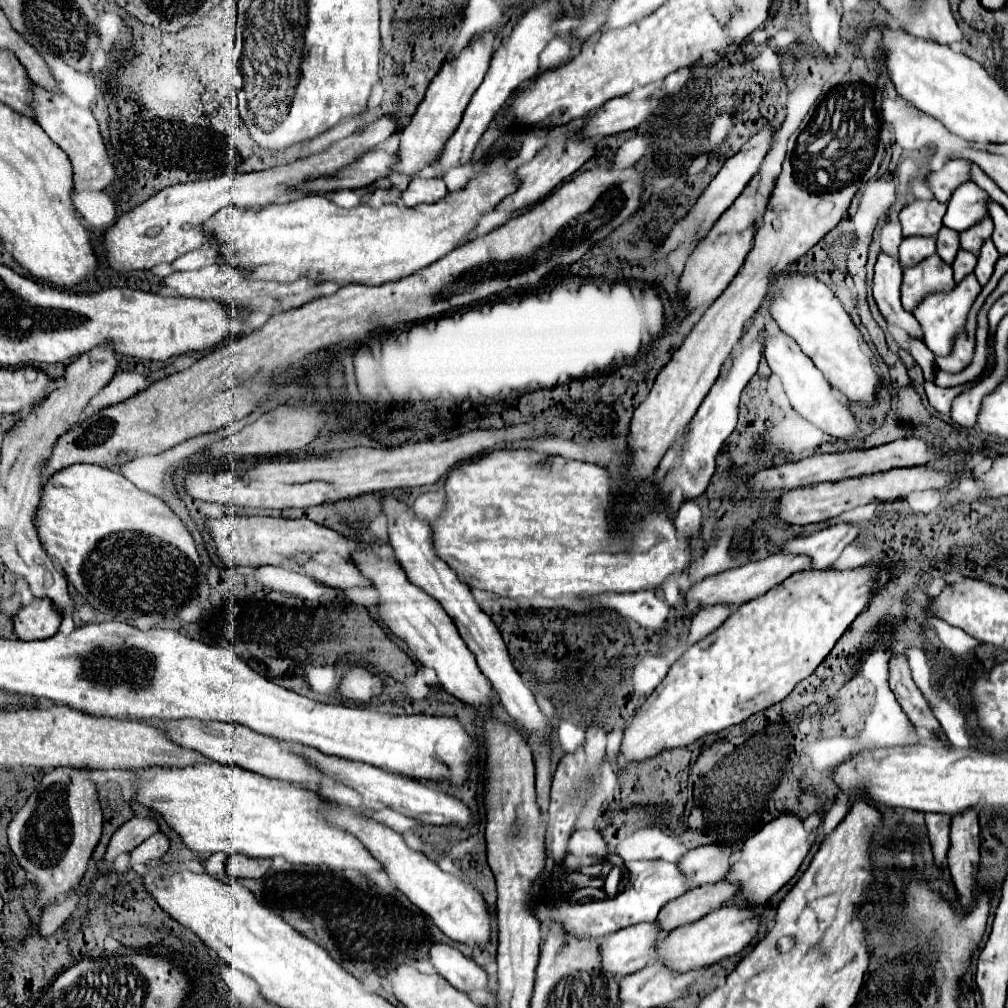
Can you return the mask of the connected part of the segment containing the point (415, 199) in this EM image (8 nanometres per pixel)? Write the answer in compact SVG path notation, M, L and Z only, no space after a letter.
M412 179L408 189L402 191L402 201L406 207L420 203L436 203L446 197L448 189L442 179Z

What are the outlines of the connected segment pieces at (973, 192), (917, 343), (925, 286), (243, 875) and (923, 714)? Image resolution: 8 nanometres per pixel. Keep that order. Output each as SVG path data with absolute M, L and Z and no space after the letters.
M972 181L962 183L960 187L954 189L948 201L944 225L958 233L966 231L976 221L980 221L980 217L988 215L988 211L984 211L986 201L988 201L988 195L980 187L976 187Z
M910 337L908 343L910 343L908 353L910 353L910 355L914 357L914 361L922 367L922 371L924 371L924 379L932 381L932 371L934 371L934 353L928 351L928 347L926 347L920 339Z
M930 255L914 267L904 267L902 307L912 311L924 295L932 291L948 291L952 287L952 267L944 263L940 255Z
M232 855L226 861L226 869L232 879L258 879L268 871L270 863L270 859L250 859L246 855Z
M894 653L890 659L890 689L894 691L904 713L916 727L926 727L932 729L936 735L944 735L928 701L922 697L920 689L912 681L908 661L902 653Z

